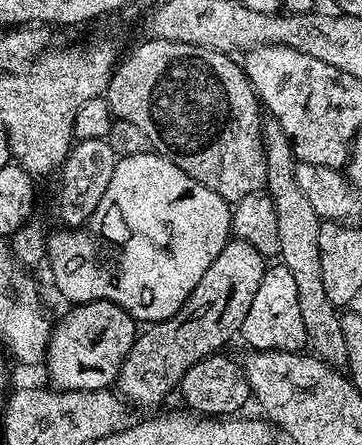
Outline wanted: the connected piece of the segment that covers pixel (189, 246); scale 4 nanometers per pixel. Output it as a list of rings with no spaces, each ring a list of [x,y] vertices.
[[[150,153],[148,155],[136,155],[126,159],[118,159],[115,165],[115,173],[111,173],[111,182],[107,185],[107,193],[103,193],[103,201],[99,201],[99,209],[90,217],[89,222],[83,227],[72,229],[61,229],[58,235],[50,234],[47,239],[47,268],[53,274],[53,283],[61,290],[61,295],[65,299],[70,299],[70,304],[90,303],[91,301],[111,301],[119,305],[124,311],[129,312],[134,319],[145,325],[152,325],[163,322],[172,315],[179,313],[180,307],[184,305],[188,297],[191,296],[195,285],[202,280],[203,273],[210,268],[211,263],[215,261],[222,252],[225,243],[231,238],[231,207],[225,202],[219,193],[211,193],[207,185],[199,185],[179,165],[175,165],[170,159],[163,155]]]

